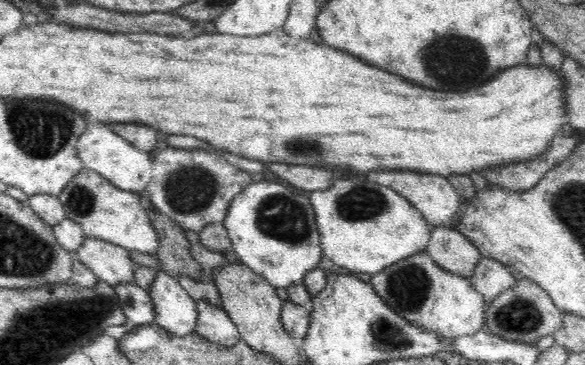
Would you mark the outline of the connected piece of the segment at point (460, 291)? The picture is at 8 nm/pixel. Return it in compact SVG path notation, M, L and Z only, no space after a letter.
M428 250L382 269L372 275L370 282L393 312L401 314L401 317L416 327L435 333L439 338L452 340L459 336L475 335L486 323L487 305L470 278L443 270L433 262Z

